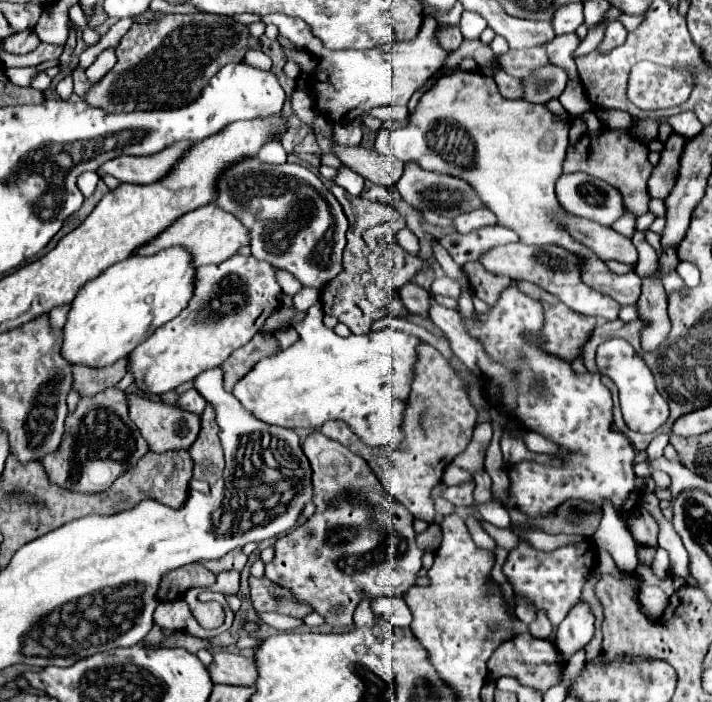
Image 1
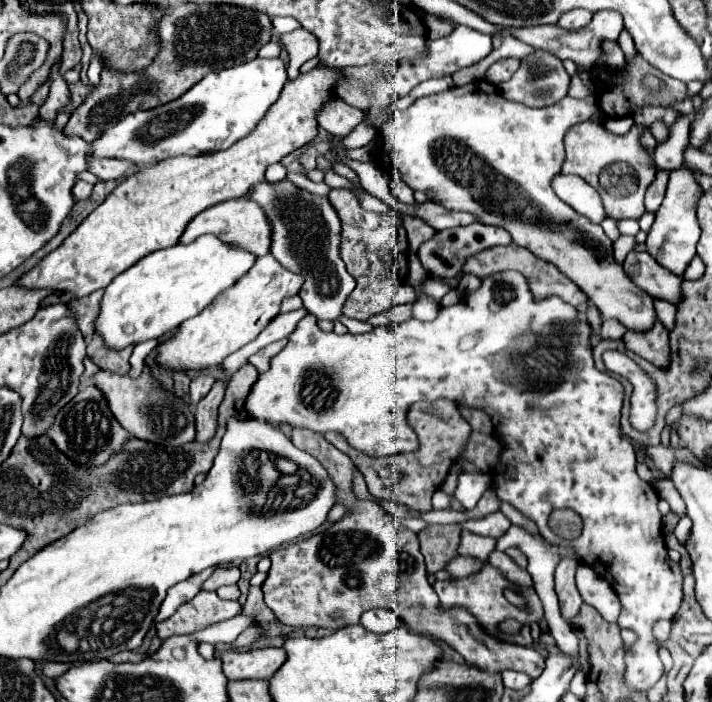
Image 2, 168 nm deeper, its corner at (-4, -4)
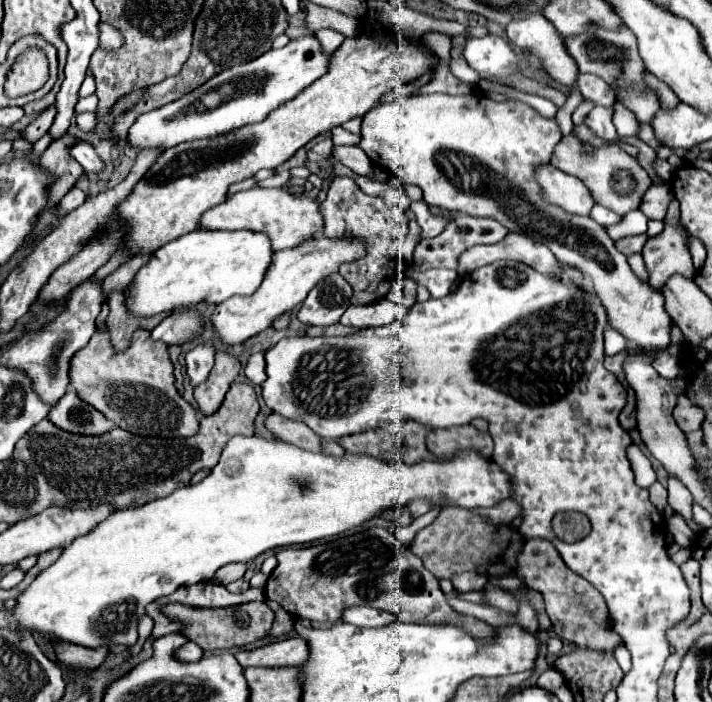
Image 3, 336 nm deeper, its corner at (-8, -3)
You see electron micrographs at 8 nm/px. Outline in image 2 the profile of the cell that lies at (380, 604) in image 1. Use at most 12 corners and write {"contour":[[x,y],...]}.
{"contour":[[368,610],[360,626],[374,634],[386,634],[402,622],[394,612]]}

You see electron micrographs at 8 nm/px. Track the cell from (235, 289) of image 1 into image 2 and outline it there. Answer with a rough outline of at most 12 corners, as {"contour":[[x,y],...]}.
{"contour":[[272,254],[216,296],[158,362],[184,372],[222,364],[298,294],[304,276]]}

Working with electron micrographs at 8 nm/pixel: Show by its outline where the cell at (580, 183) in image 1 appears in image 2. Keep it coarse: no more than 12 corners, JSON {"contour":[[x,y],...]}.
{"contour":[[558,174],[562,202],[594,224],[606,218],[598,192],[582,178]]}

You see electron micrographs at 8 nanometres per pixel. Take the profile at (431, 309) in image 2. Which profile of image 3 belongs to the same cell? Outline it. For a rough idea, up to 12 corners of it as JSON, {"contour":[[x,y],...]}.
{"contour":[[388,299],[350,305],[342,325],[380,327],[406,317],[410,309]]}

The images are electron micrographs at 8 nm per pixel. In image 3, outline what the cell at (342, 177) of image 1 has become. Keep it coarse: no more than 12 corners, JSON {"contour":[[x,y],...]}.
{"contour":[[288,170],[258,181],[261,188],[282,187],[290,179]]}

